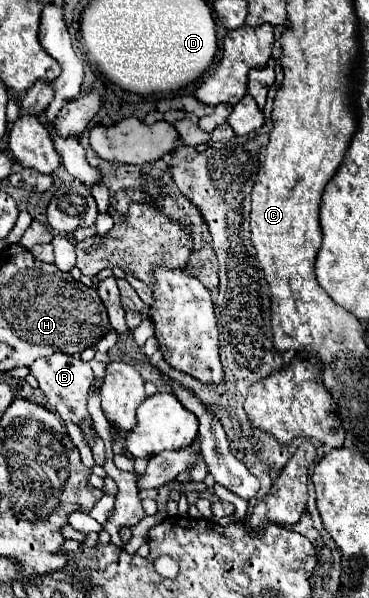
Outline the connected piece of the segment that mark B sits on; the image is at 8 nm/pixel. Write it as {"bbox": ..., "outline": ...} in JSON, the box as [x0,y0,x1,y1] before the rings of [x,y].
{"bbox":[30,353,94,429],"outline":[[[54,353],[50,357],[44,359],[36,359],[36,363],[30,367],[30,373],[38,379],[40,389],[44,391],[48,405],[64,419],[64,421],[72,421],[80,427],[88,427],[92,429],[92,421],[90,421],[90,413],[88,413],[88,405],[86,405],[86,397],[88,397],[88,389],[94,381],[92,369],[88,363],[80,361],[78,357],[70,357],[64,353]]]}

